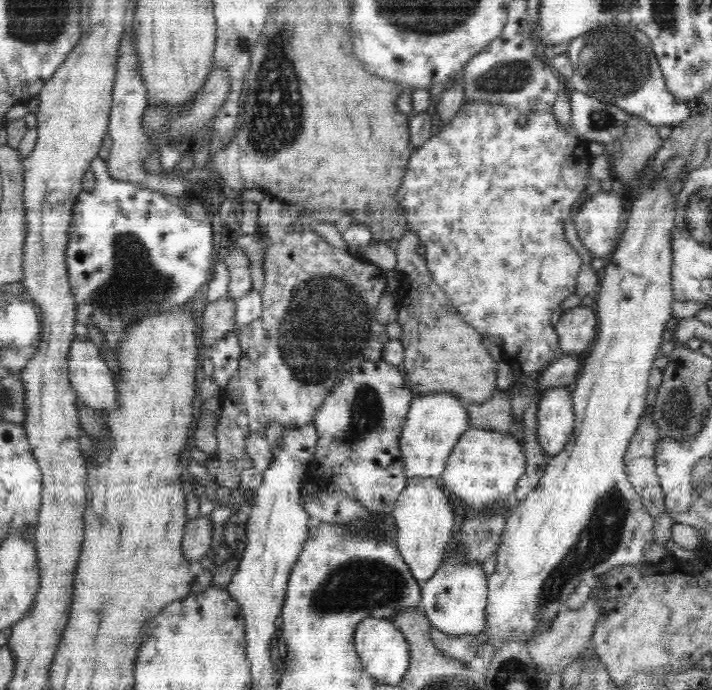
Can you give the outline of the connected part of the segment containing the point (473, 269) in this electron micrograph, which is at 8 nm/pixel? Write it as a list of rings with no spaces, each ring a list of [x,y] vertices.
[[[466,101],[458,110],[458,114],[454,116],[454,120],[444,124],[418,150],[413,150],[408,158],[402,184],[394,196],[396,204],[402,207],[401,212],[408,223],[407,230],[416,233],[420,237],[420,244],[426,248],[426,266],[434,282],[445,292],[456,313],[481,335],[486,337],[490,334],[502,338],[503,361],[510,365],[514,376],[514,383],[507,390],[510,398],[514,388],[528,386],[534,380],[538,380],[540,372],[546,370],[560,356],[560,345],[554,323],[564,300],[575,292],[577,276],[582,266],[582,259],[566,241],[564,221],[571,214],[574,202],[586,188],[586,176],[594,157],[586,150],[588,143],[588,140],[580,138],[577,130],[570,123],[558,124],[553,112],[537,112],[536,110],[530,114],[523,114],[513,106]]]

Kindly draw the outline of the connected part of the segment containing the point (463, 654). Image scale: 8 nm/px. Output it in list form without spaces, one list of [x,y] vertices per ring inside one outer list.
[[[436,627],[430,631],[432,643],[444,657],[467,663],[477,656],[478,646],[482,644],[480,635],[465,634],[464,636],[448,635]]]

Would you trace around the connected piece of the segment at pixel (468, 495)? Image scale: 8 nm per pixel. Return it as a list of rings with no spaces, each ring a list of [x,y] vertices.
[[[471,427],[456,442],[452,454],[448,456],[439,481],[447,492],[453,492],[456,497],[464,500],[470,512],[476,514],[481,513],[484,508],[512,502],[518,481],[522,478],[524,470],[526,470],[526,457],[524,456],[523,445],[517,441],[517,438],[510,434]]]

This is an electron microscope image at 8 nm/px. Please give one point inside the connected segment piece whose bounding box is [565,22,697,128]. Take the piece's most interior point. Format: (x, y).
(616, 64)

